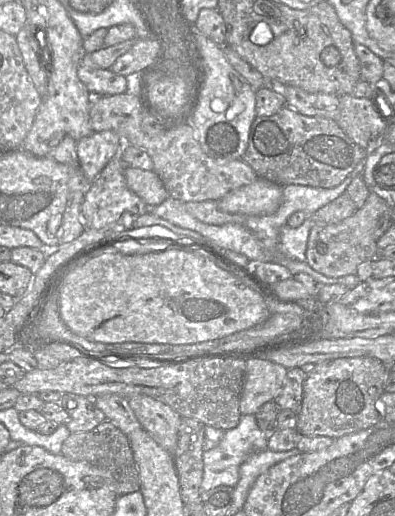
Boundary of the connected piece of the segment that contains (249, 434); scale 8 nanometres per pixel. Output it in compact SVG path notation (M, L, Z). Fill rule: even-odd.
M255 415L240 416L236 427L224 431L223 437L214 448L204 451L203 474L201 491L207 492L218 486L235 487L239 481L239 469L241 464L253 453L267 449L268 432L264 432L257 425Z

